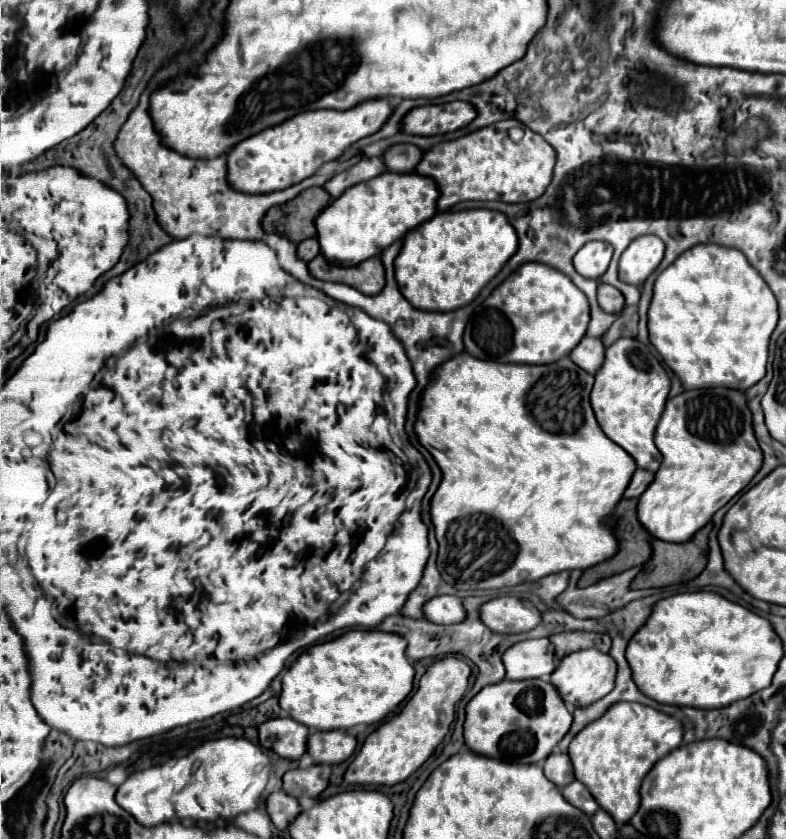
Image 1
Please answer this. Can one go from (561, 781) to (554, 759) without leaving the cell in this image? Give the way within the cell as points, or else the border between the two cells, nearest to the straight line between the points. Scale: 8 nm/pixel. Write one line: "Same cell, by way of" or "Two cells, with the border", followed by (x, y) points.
Same cell, by way of (557, 770)

